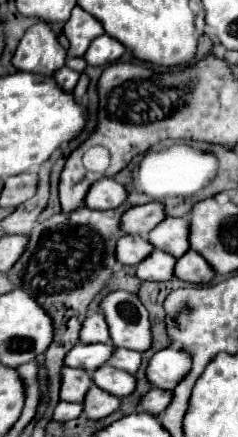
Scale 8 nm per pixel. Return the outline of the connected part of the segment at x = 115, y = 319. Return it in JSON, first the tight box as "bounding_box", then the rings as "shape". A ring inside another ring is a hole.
{"bounding_box":[102,291,152,351],"shape":[[[114,291],[104,297],[102,311],[116,347],[134,351],[148,351],[148,347],[152,347],[152,325],[148,311],[136,295],[128,291]]]}

